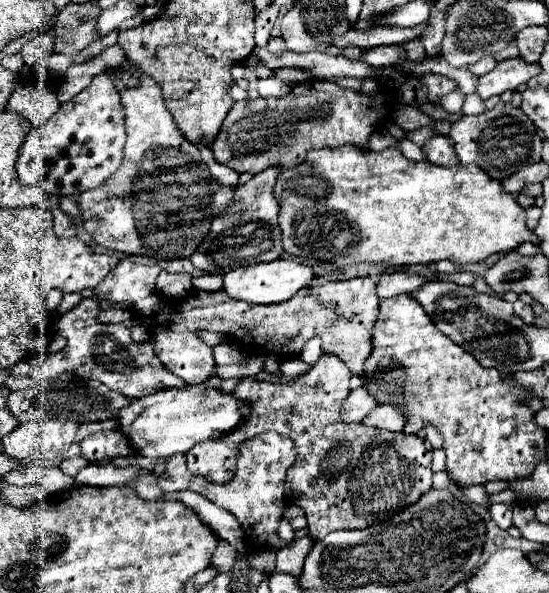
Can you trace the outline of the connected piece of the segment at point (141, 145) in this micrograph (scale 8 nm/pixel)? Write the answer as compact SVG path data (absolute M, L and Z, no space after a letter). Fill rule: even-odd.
M123 62L117 68L123 68L133 76L137 76L141 84L137 88L123 88L123 86L119 88L121 102L125 106L125 126L127 126L123 164L119 172L109 178L107 184L83 192L79 196L83 230L93 236L95 244L123 254L147 256L153 260L189 258L199 246L199 242L209 234L211 222L217 218L217 212L229 206L229 196L233 194L233 186L225 186L217 178L213 178L209 166L201 160L199 150L181 136L181 130L177 128L173 116L167 112L163 104L163 94L159 84L147 74L135 70L129 62Z

